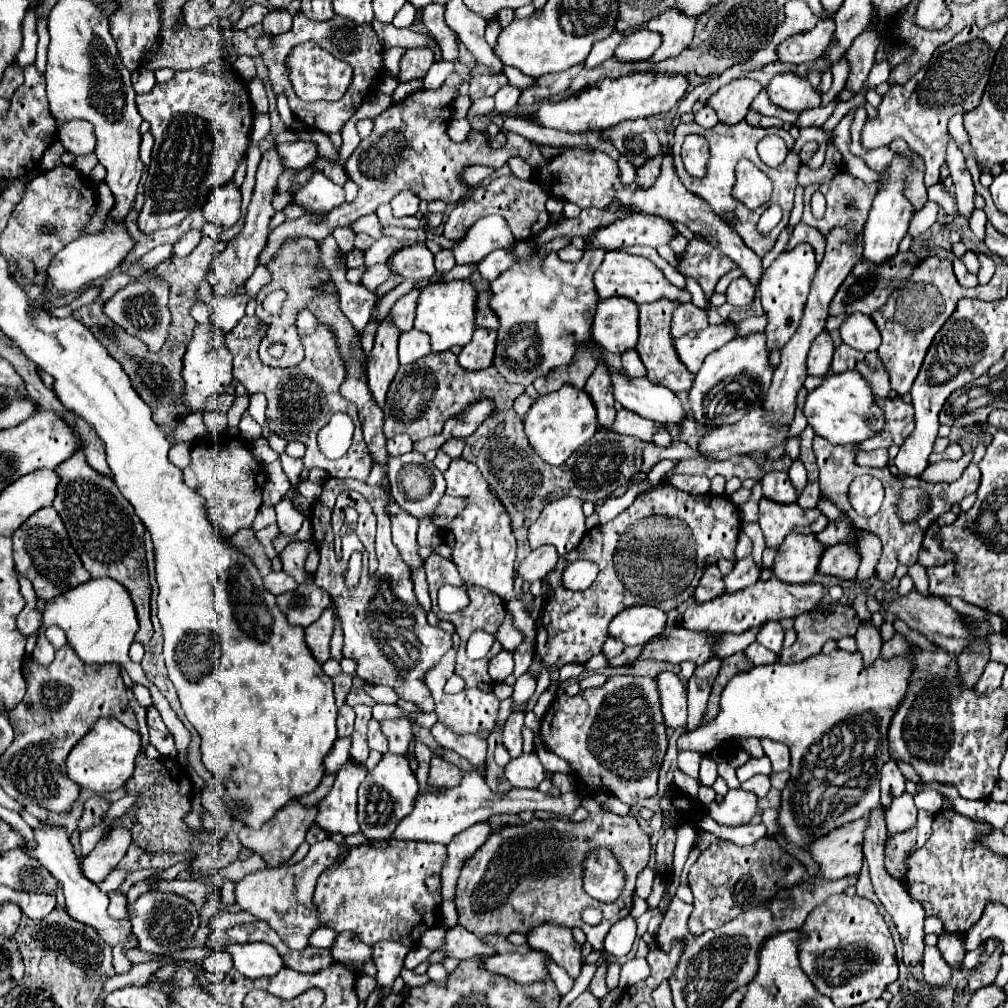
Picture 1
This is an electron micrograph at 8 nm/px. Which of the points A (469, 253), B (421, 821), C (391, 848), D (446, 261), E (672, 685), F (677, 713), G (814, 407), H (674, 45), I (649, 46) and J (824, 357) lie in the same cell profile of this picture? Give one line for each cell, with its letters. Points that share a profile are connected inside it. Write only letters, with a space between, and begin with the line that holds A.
A
B
C
D
E F
G
H
I
J

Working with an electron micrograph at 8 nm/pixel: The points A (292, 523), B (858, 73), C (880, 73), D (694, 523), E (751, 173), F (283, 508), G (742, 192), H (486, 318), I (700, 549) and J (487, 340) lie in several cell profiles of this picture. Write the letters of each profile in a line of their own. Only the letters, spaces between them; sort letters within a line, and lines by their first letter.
A F
B
C
D I
E G
H
J

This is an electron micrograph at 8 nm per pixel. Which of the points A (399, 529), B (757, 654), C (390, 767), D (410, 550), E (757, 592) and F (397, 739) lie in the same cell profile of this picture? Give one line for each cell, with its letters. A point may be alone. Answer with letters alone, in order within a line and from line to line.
A D
B
C
E
F

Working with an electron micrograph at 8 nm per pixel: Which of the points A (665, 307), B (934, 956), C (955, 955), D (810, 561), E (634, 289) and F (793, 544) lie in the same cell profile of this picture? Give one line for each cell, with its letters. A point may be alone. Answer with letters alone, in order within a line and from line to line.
A
B
C
D F
E

